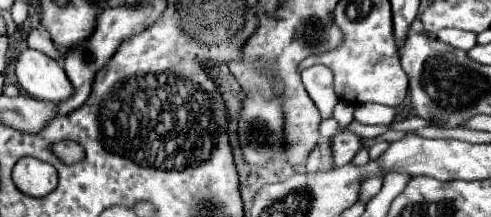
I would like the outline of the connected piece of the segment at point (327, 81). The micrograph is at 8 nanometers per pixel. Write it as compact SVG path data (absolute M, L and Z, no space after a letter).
M311 66L303 74L303 84L315 106L319 108L322 119L332 117L339 98L333 88L333 73L325 66Z

